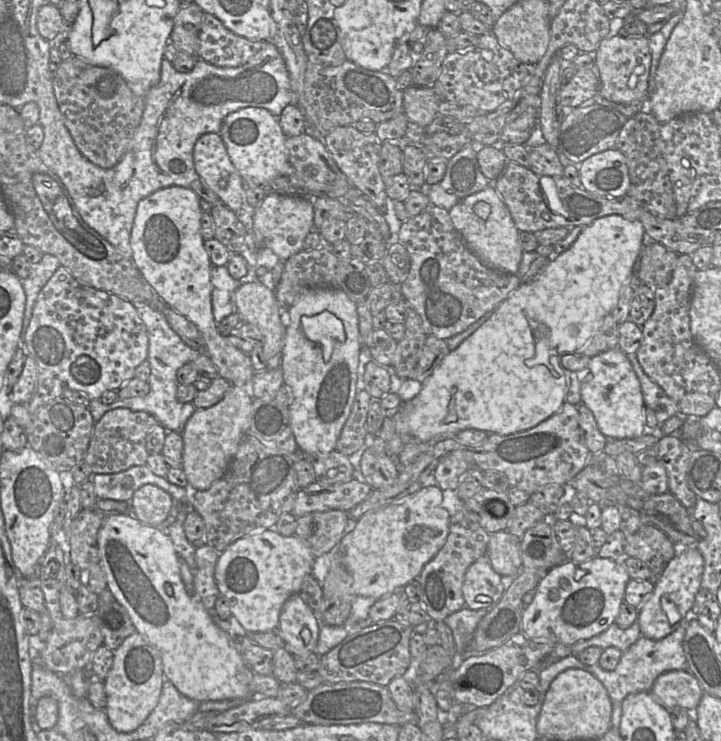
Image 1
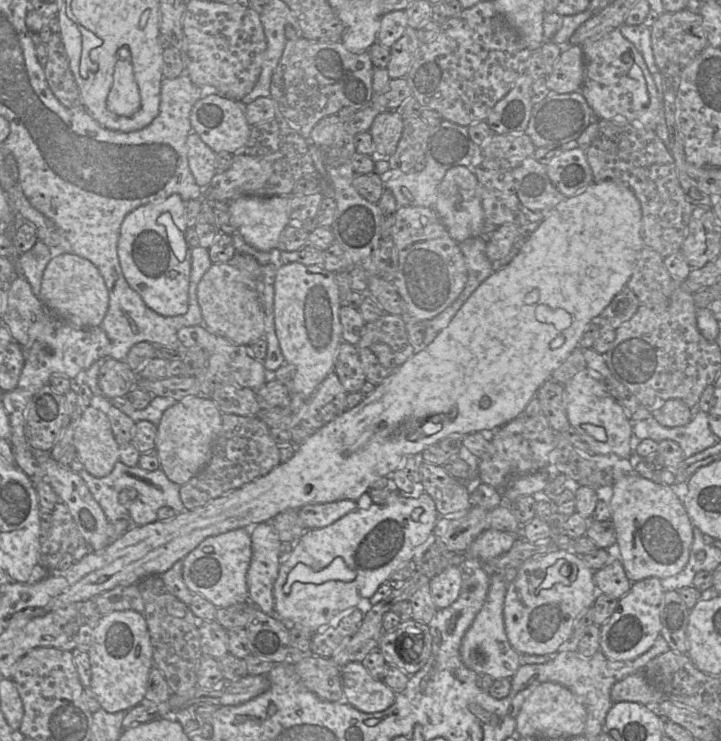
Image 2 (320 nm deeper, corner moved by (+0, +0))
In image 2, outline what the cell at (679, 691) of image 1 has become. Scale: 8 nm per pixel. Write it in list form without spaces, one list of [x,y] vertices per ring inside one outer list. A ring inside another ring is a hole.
[[[637,672],[615,683],[610,691],[613,703],[628,701],[637,702],[648,707],[658,706],[667,697],[650,683],[644,672]]]

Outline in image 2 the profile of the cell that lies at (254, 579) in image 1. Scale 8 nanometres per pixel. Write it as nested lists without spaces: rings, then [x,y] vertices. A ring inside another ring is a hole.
[[[239,528],[208,537],[183,559],[183,580],[193,594],[200,594],[216,608],[249,600],[246,574],[252,556],[251,536]]]

